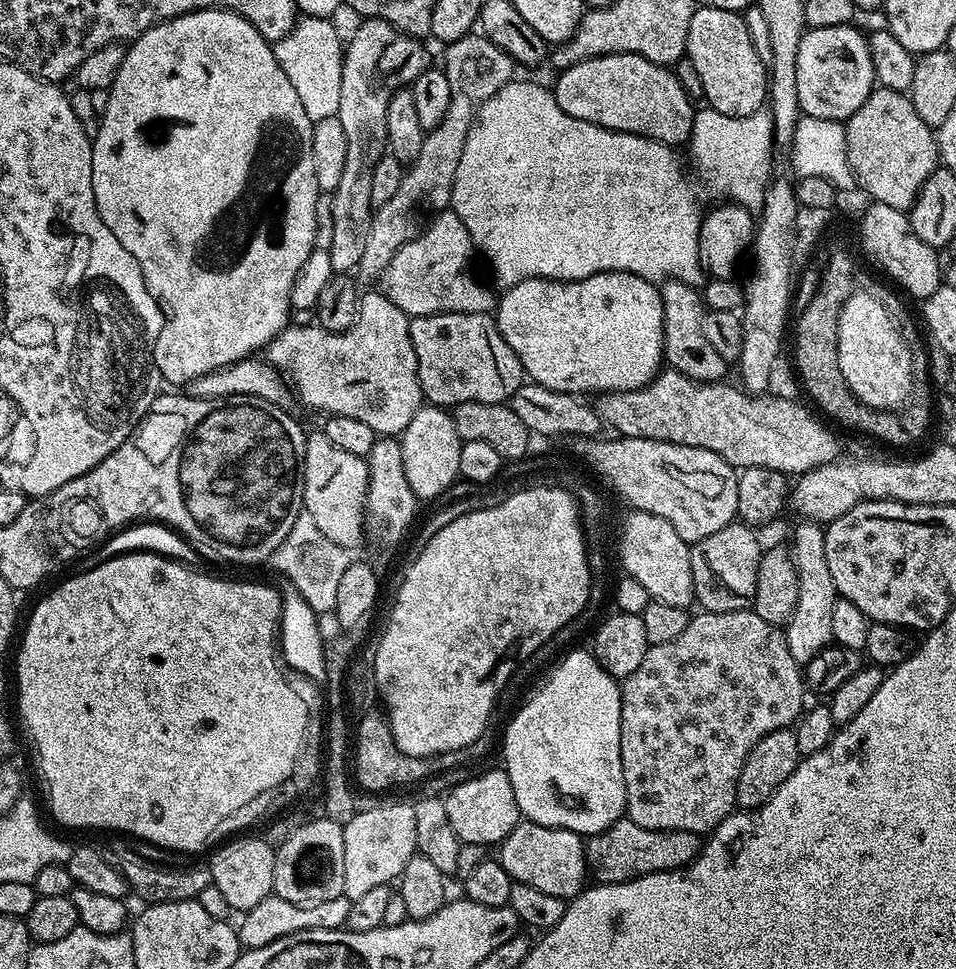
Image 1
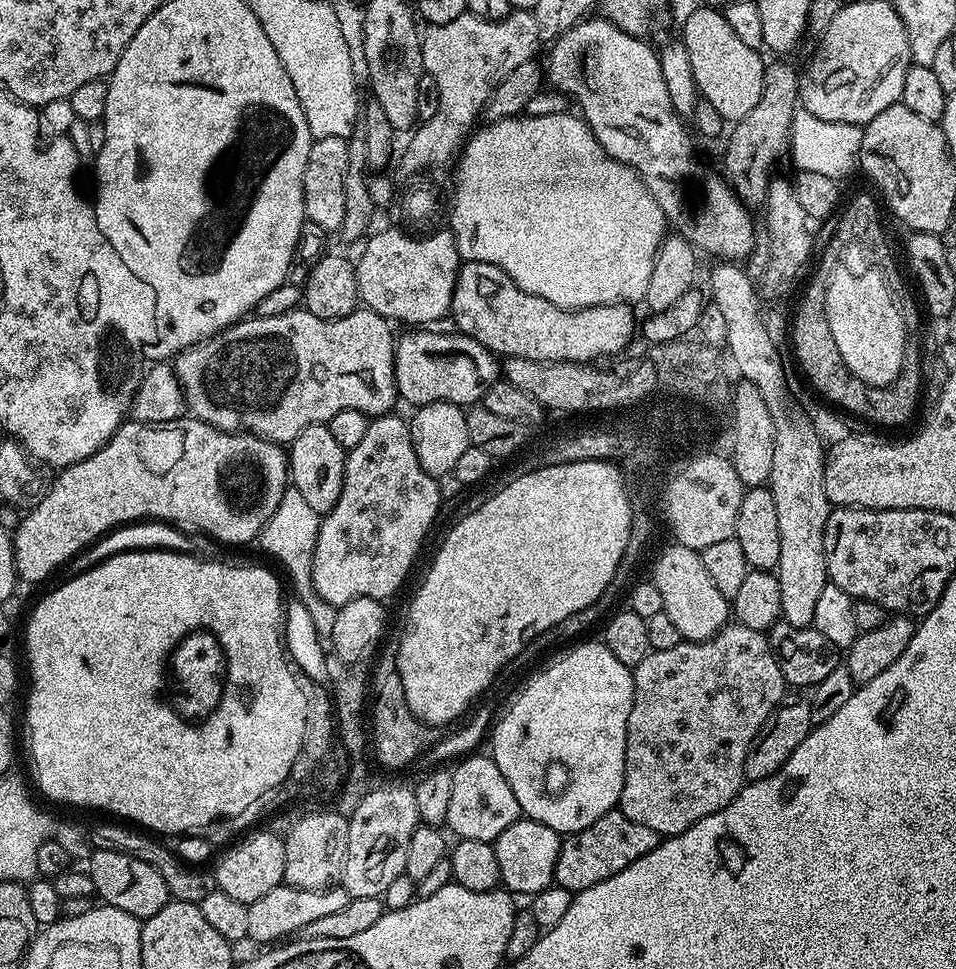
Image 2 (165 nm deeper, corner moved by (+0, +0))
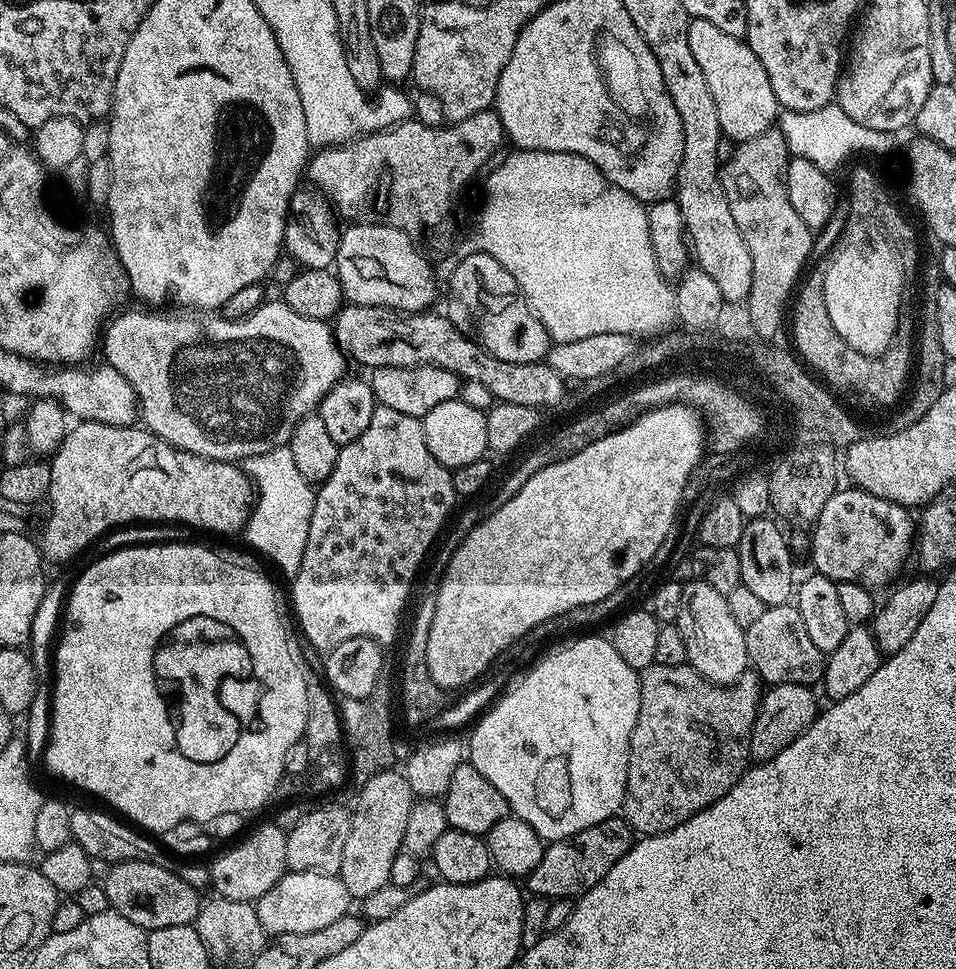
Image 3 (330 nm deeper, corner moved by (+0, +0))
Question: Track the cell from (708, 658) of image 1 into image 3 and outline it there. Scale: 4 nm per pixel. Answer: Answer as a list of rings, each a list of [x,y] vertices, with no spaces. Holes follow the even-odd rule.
[[[655,663],[643,669],[639,678],[640,709],[638,722],[634,722],[634,730],[630,734],[622,816],[637,833],[657,836],[660,832],[674,830],[674,826],[682,826],[682,822],[718,802],[718,798],[728,793],[734,782],[744,775],[750,764],[748,747],[760,709],[762,681],[755,672],[749,670],[733,684],[711,684],[689,663],[678,666]]]

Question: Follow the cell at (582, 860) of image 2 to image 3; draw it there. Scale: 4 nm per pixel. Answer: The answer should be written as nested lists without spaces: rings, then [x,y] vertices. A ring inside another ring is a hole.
[[[619,815],[598,822],[594,826],[586,826],[586,830],[578,830],[578,834],[567,836],[561,840],[551,841],[542,854],[542,862],[530,870],[526,877],[526,888],[532,896],[549,898],[579,898],[588,892],[626,854],[634,843],[634,829],[627,820]]]

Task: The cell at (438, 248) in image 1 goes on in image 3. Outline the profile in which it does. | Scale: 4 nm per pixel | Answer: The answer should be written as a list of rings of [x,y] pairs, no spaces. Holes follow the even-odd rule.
[[[349,223],[347,227],[341,231],[334,265],[347,303],[393,308],[399,312],[423,312],[433,307],[432,299],[436,296],[436,276],[432,273],[433,261],[406,233],[385,224]]]

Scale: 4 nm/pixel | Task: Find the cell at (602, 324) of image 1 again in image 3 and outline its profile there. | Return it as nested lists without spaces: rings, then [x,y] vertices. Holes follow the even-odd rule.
[[[483,250],[464,256],[448,280],[448,321],[462,334],[473,336],[502,362],[539,364],[548,355],[548,331],[520,295],[518,282],[490,253]]]

